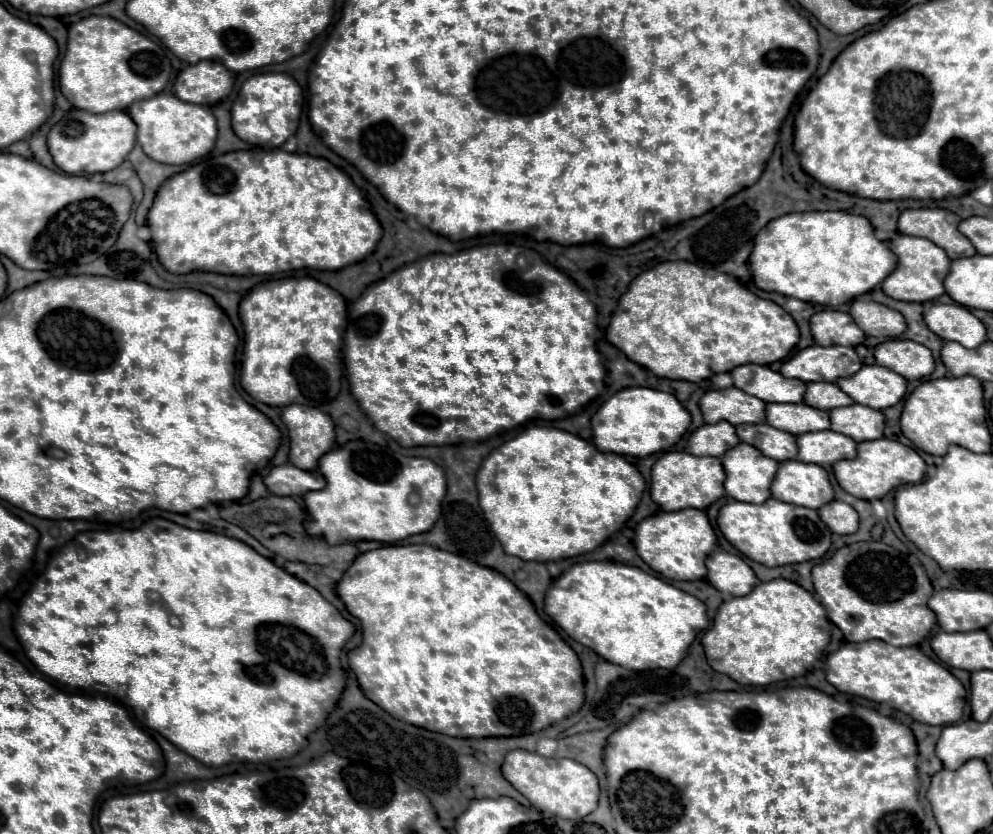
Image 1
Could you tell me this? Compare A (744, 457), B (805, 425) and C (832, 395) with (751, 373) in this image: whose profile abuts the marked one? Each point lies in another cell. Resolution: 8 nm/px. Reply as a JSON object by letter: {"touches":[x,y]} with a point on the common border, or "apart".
{"A":"apart","B":{"touches":[784,402]},"C":{"touches":[804,392]}}

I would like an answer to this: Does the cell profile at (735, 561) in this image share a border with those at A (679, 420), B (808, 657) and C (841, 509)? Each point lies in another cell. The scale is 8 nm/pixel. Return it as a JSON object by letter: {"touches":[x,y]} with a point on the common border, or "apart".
{"A":"apart","B":{"touches":[743,595]},"C":"apart"}

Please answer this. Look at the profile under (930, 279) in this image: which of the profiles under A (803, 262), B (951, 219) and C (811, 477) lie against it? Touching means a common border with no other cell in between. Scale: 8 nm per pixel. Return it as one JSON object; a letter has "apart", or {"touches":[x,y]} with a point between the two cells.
{"A":{"touches":[896,261]},"B":{"touches":[927,239]},"C":"apart"}

